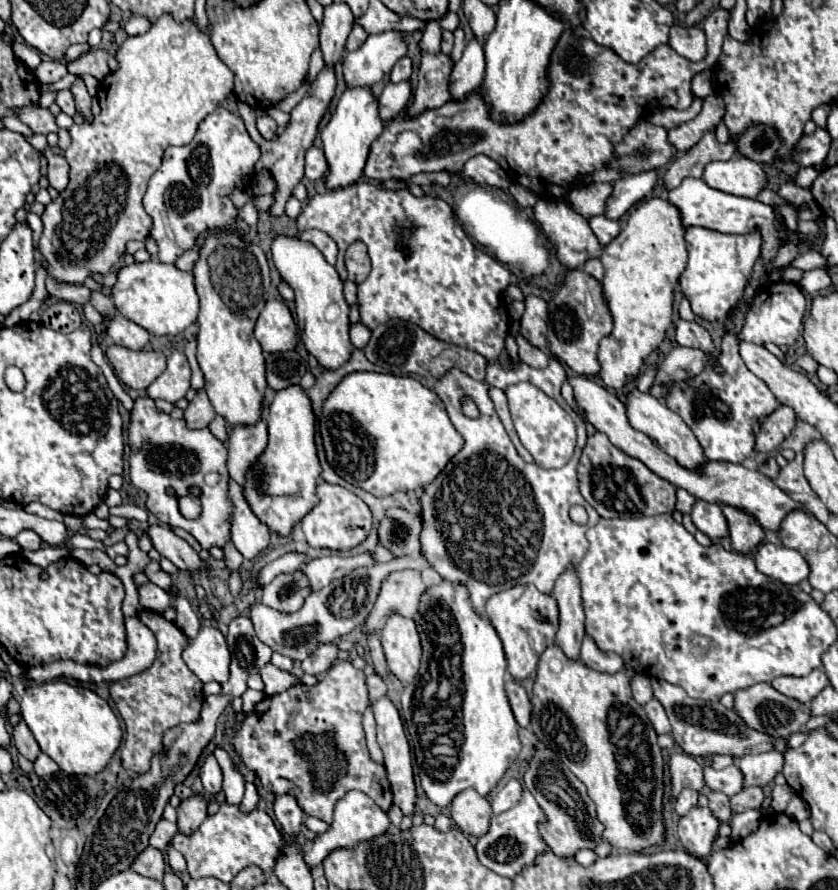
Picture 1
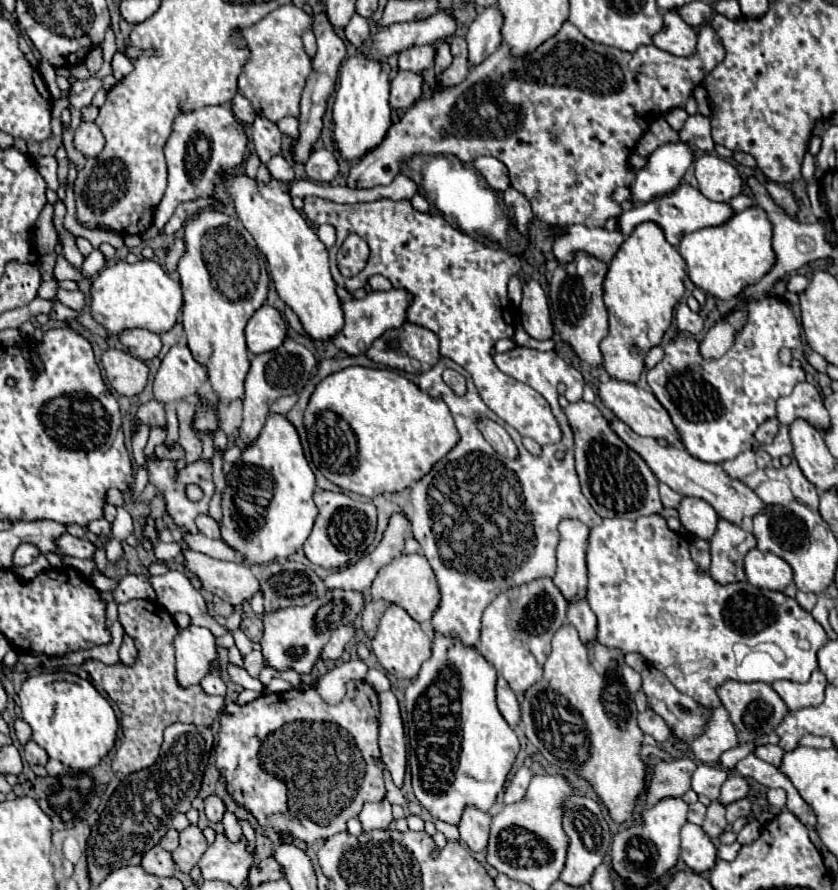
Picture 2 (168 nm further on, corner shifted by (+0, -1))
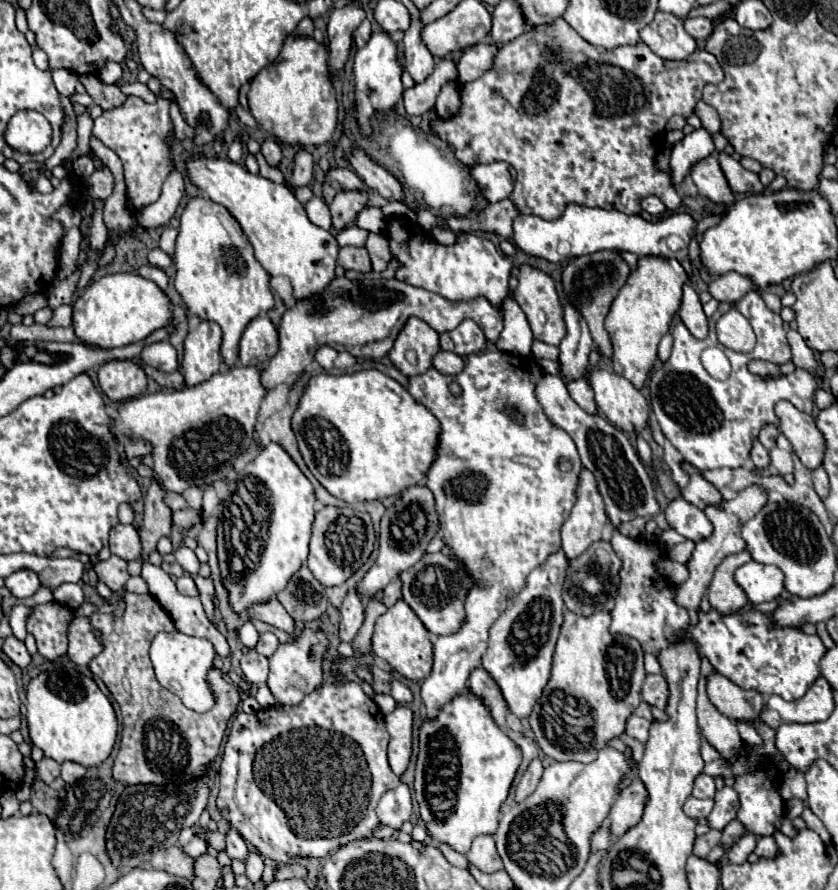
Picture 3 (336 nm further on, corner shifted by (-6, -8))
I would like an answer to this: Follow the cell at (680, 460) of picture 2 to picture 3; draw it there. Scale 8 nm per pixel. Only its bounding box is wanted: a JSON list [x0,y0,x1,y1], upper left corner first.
[682,464,722,508]

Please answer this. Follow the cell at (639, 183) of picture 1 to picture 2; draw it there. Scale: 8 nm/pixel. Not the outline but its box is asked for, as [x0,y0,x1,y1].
[630,143,694,203]

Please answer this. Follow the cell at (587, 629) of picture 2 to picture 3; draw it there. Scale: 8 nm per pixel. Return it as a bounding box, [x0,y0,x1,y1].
[562,540,620,616]

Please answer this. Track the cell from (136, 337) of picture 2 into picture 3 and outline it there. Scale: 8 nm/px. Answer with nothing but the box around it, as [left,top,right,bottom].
[142,340,178,372]

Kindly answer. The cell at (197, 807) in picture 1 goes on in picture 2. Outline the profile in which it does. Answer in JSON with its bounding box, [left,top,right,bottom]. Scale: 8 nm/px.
[172,825,206,873]

